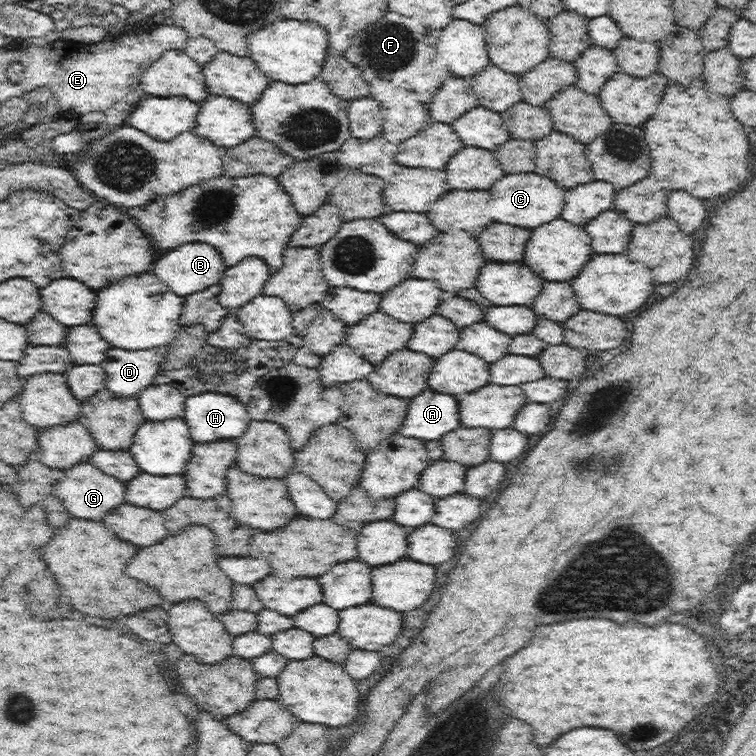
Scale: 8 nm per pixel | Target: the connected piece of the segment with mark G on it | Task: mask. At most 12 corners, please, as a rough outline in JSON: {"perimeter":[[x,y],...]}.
{"perimeter":[[76,464],[55,486],[73,518],[104,520],[126,502],[126,484]]}

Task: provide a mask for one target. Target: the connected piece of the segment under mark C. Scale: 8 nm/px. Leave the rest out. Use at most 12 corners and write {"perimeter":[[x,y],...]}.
{"perimeter":[[535,172],[490,188],[496,222],[534,232],[561,218],[565,189]]}

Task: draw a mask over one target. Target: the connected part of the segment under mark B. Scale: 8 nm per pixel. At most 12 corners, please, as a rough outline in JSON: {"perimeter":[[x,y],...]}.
{"perimeter":[[212,244],[162,251],[154,274],[178,296],[218,284],[226,266]]}

